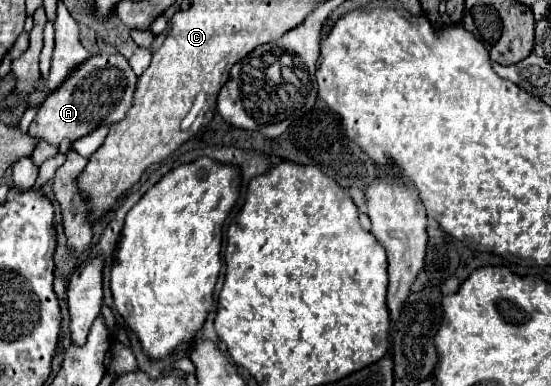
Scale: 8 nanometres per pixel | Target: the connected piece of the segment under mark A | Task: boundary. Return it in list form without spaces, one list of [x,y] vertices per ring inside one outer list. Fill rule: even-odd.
[[[93,54],[87,58],[69,78],[53,90],[41,104],[37,118],[29,126],[29,136],[59,146],[63,140],[75,142],[99,126],[111,126],[125,118],[135,94],[137,76],[129,66],[129,60],[121,54]]]

